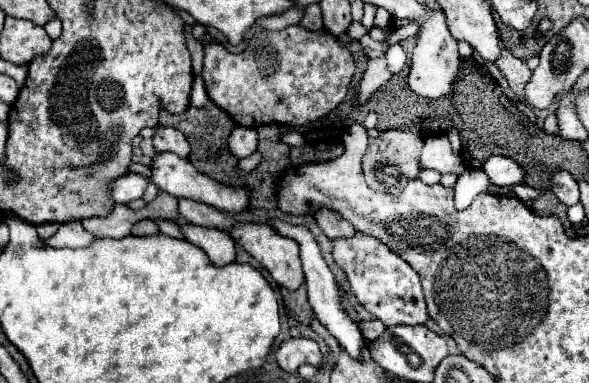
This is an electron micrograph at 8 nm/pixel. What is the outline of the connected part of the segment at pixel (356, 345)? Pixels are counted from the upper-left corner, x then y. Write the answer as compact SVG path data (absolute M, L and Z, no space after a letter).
M273 220L271 226L277 230L277 232L283 232L283 236L287 238L293 238L299 242L299 248L301 248L301 262L303 262L303 272L305 272L305 280L307 280L307 290L309 290L309 304L315 312L315 318L325 326L325 330L339 342L339 346L355 360L361 360L361 354L367 346L367 340L361 336L357 324L351 320L351 316L345 312L343 304L341 304L341 296L339 296L339 288L335 284L335 278L329 270L329 266L325 264L323 256L321 256L321 250L315 242L315 238L311 236L309 230L301 228L301 226L291 226L291 224L285 224L285 222L277 222Z

